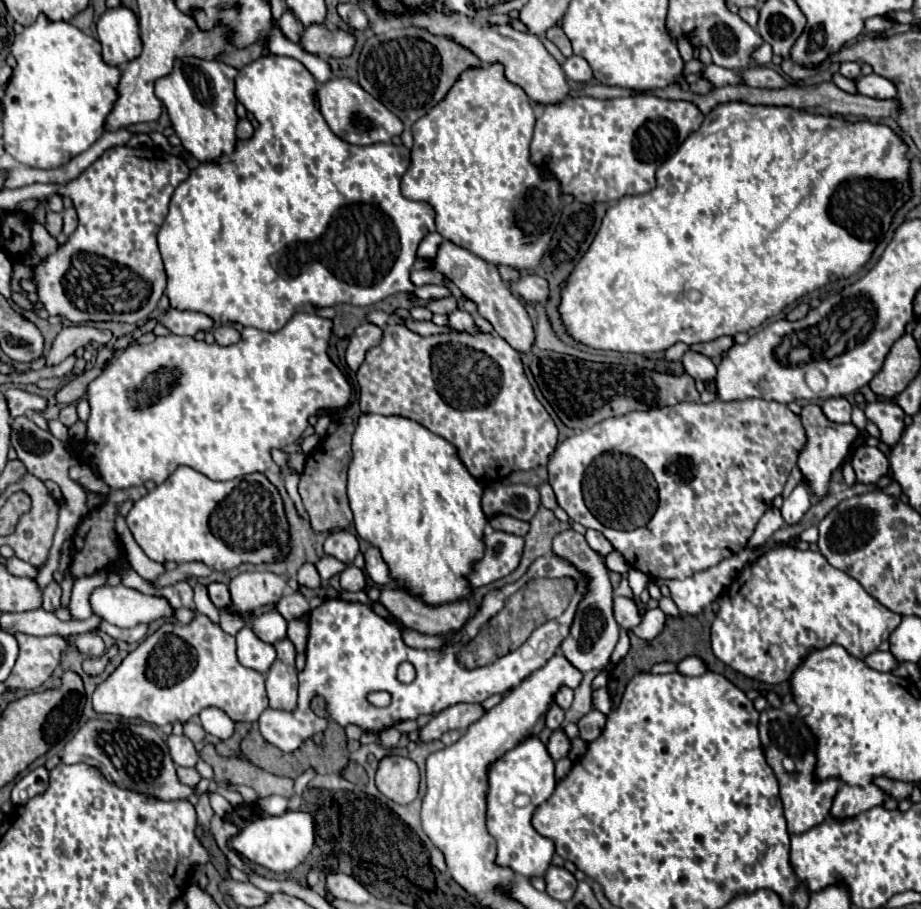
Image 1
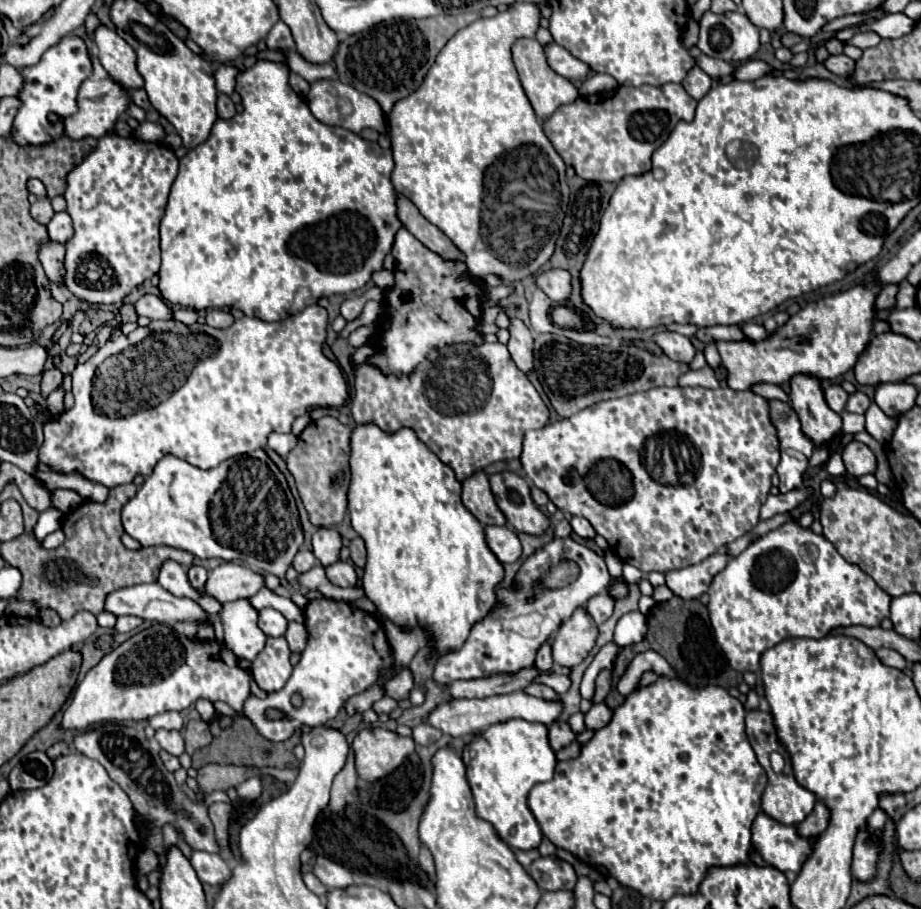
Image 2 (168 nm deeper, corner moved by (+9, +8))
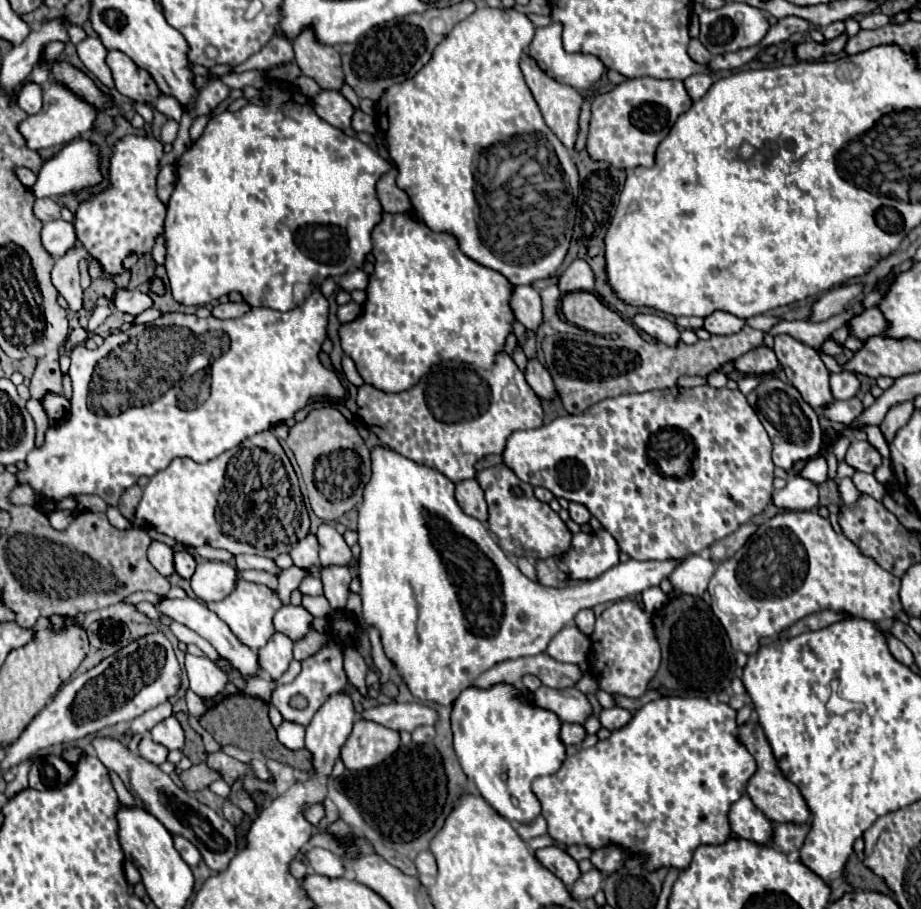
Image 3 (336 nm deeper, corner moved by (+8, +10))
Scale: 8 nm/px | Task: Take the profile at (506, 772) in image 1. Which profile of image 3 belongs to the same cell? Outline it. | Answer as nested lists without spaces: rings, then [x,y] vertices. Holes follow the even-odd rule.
[[[496,685],[486,691],[468,687],[452,707],[454,749],[466,777],[498,815],[518,823],[532,823],[540,815],[532,781],[556,773],[566,757],[560,741],[560,719],[550,711],[532,707],[530,697],[530,693],[520,695],[512,685]]]

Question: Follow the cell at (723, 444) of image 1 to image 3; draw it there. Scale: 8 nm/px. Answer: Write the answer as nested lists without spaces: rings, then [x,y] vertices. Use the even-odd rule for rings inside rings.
[[[710,385],[702,387],[672,387],[672,389],[654,389],[634,395],[620,395],[614,399],[604,399],[592,405],[588,411],[580,415],[564,415],[554,419],[548,425],[528,431],[516,431],[508,439],[508,447],[504,451],[504,463],[526,483],[546,487],[554,497],[562,497],[566,501],[574,501],[584,505],[592,517],[596,517],[602,527],[616,539],[622,553],[628,553],[638,561],[666,561],[666,559],[684,559],[688,555],[696,555],[708,549],[714,541],[724,539],[734,533],[740,525],[748,523],[754,515],[760,515],[772,499],[772,479],[774,479],[774,463],[772,463],[772,441],[760,423],[756,411],[750,407],[744,393],[730,391],[728,387],[716,389]]]

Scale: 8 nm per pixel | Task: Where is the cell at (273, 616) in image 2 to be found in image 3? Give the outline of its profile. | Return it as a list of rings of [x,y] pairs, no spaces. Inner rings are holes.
[[[284,605],[276,611],[274,615],[274,629],[278,633],[288,635],[292,641],[302,639],[310,631],[310,621],[312,615],[304,607],[294,607],[294,605]]]

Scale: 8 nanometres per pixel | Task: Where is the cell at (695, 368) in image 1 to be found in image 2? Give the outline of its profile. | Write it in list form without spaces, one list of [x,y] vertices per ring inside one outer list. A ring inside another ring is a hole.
[[[659,331],[659,333],[653,335],[653,341],[673,361],[691,363],[693,357],[695,357],[695,347],[685,335],[679,335],[679,333],[673,333],[673,331]]]

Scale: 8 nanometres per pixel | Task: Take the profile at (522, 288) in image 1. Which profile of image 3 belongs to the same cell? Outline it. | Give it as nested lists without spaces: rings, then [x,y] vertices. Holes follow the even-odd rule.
[[[584,259],[572,261],[570,267],[558,279],[558,289],[562,295],[572,291],[590,291],[592,287],[594,287],[594,275]]]

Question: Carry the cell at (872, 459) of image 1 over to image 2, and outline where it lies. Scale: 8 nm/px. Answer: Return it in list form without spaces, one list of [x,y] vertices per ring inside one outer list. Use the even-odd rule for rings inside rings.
[[[851,441],[843,449],[843,463],[847,467],[847,473],[851,473],[853,477],[859,477],[865,473],[875,473],[875,469],[877,469],[873,451],[865,443],[859,443],[859,441]]]

